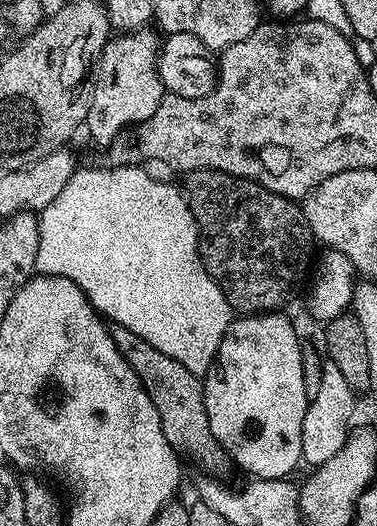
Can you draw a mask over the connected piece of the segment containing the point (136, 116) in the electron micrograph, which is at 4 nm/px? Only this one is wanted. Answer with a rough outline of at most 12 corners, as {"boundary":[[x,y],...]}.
{"boundary":[[112,37],[93,67],[85,130],[100,147],[165,93],[161,38]]}

